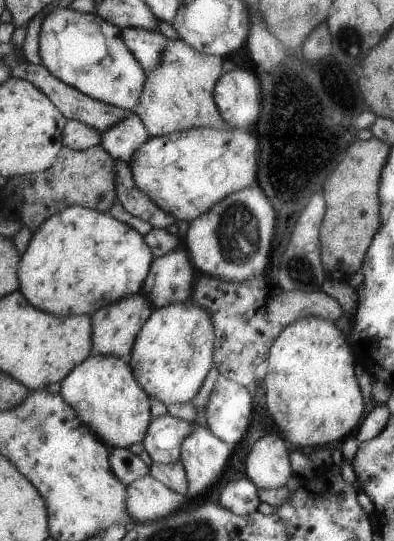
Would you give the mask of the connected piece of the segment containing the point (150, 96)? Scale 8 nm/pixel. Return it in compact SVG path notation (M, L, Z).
M181 39L169 41L162 59L161 65L153 73L149 75L147 73L145 74L147 81L145 81L140 102L133 109L134 113L139 114L139 117L141 117L143 123L147 126L151 138L169 135L173 132L187 131L191 128L211 128L216 130L237 129L233 128L222 116L222 112L218 108L214 96L217 82L223 75L224 58L197 51L185 40Z

